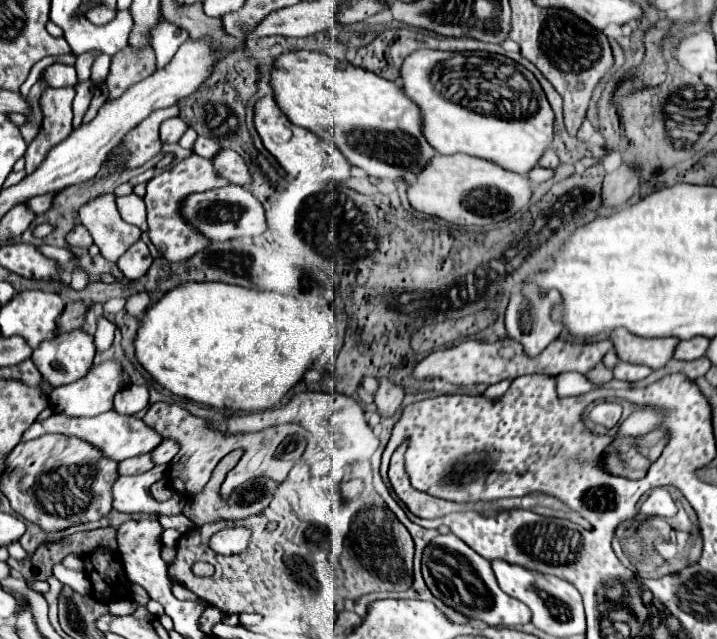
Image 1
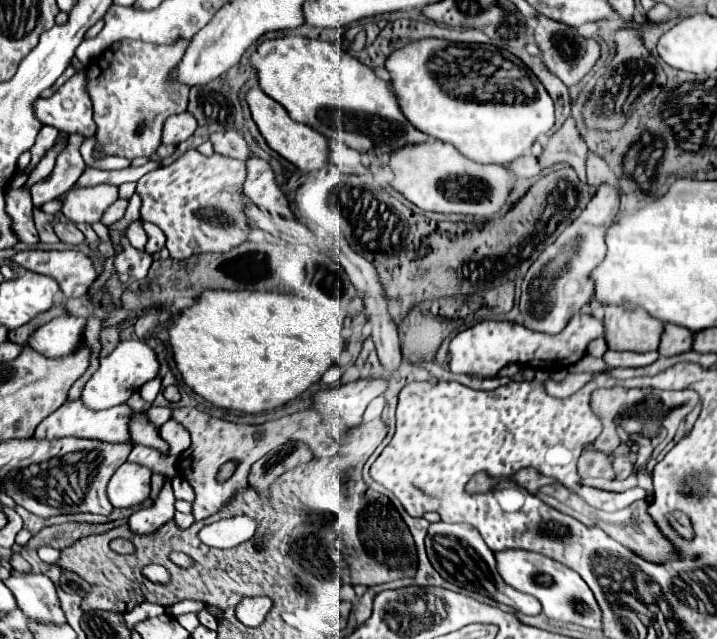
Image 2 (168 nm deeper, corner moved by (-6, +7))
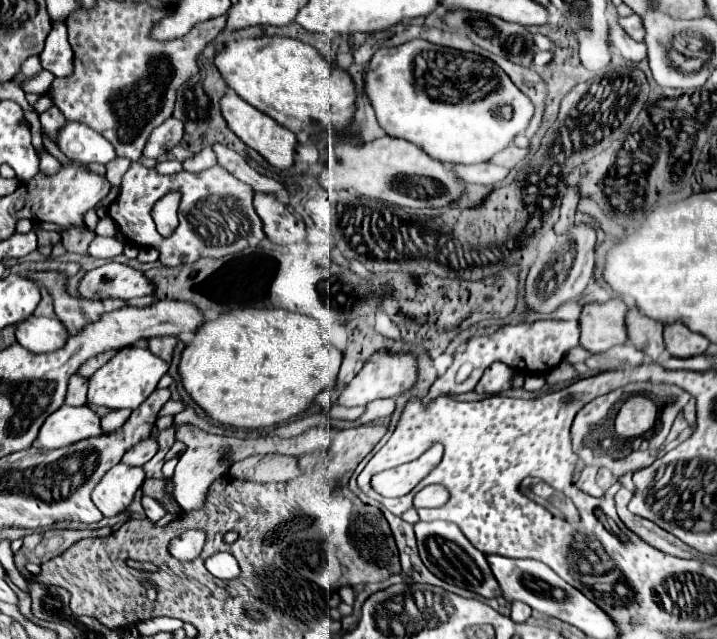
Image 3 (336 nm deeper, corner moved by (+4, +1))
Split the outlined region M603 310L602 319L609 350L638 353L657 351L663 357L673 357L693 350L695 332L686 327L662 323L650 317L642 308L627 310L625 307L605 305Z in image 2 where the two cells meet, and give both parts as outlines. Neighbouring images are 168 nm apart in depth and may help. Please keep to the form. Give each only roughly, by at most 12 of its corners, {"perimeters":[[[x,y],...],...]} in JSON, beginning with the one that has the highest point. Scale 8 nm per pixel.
{"perimeters":[[[603,306],[609,350],[657,351],[665,323]],[[665,324],[657,353],[673,357],[693,350],[694,331]]]}

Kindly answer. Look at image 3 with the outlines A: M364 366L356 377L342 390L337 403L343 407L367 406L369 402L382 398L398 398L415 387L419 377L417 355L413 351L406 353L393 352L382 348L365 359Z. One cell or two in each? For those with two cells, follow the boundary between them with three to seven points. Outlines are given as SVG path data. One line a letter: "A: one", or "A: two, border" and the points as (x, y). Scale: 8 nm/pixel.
A: one

